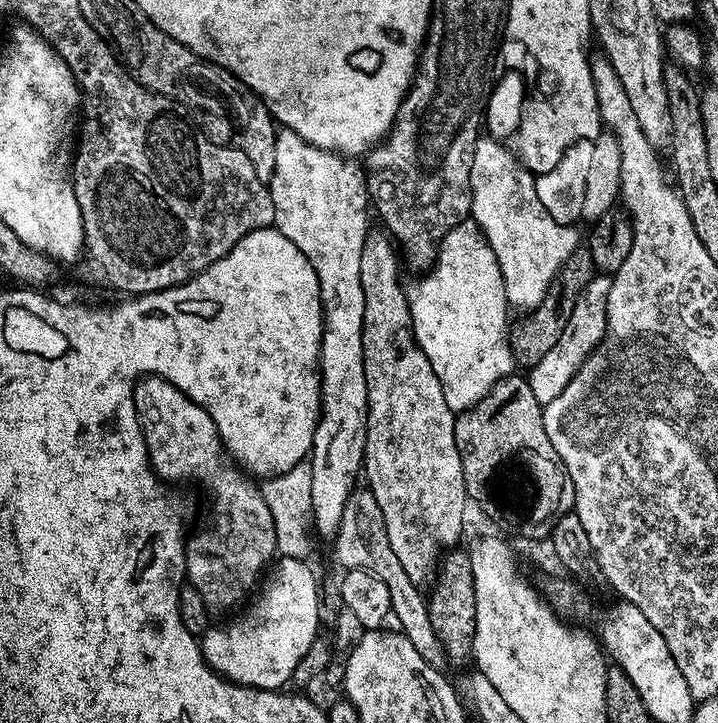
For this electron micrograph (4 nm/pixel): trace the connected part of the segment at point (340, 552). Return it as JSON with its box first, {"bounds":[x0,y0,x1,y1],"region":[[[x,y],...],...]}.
{"bounds":[334,491,446,669],"region":[[[353,491],[352,497],[346,502],[346,510],[342,510],[342,522],[334,537],[334,543],[336,560],[341,564],[341,569],[363,568],[386,584],[392,603],[391,615],[400,623],[397,624],[399,631],[403,632],[406,638],[410,638],[414,650],[418,650],[418,654],[422,654],[422,658],[426,658],[430,666],[443,669],[446,657],[442,650],[442,642],[438,642],[438,634],[434,634],[434,626],[430,626],[425,593],[421,585],[410,582],[410,574],[402,570],[402,562],[398,562],[394,550],[390,550],[390,538],[386,538],[382,510],[378,510],[378,502],[374,502],[372,492]]]}

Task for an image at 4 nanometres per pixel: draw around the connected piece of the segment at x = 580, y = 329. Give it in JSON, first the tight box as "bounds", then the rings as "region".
{"bounds":[526,274,611,406],"region":[[[596,274],[591,280],[588,280],[575,299],[574,309],[560,334],[560,339],[547,351],[546,356],[527,373],[526,379],[530,390],[534,390],[534,398],[538,398],[541,406],[554,402],[554,398],[558,398],[558,394],[562,394],[562,390],[569,384],[574,373],[581,368],[585,358],[600,344],[608,321],[606,302],[611,285],[611,277],[606,274]]]}

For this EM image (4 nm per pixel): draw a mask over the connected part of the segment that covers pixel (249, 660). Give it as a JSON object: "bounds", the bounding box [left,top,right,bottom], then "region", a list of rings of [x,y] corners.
{"bounds":[199,556,320,690],"region":[[[280,556],[267,573],[268,585],[259,589],[260,597],[241,616],[236,616],[225,624],[213,623],[199,637],[200,652],[214,672],[233,684],[245,684],[247,688],[280,690],[291,681],[294,666],[302,662],[312,643],[318,639],[319,632],[316,631],[320,628],[320,588],[316,585],[315,574],[304,564],[305,561],[298,557]]]}

